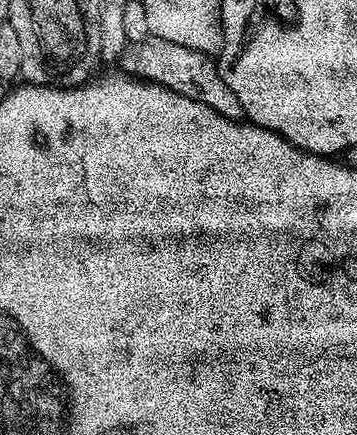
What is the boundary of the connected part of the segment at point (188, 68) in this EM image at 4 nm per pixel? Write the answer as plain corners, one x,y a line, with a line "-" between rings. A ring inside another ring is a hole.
150,35
135,45
134,52
137,68
135,71
143,79
166,86
186,98
194,98
194,102
202,102
231,120
245,119
242,102
238,102
234,90
226,86
226,82
220,76
217,61
209,53
192,50
190,46
178,46
175,42
166,42
166,38

